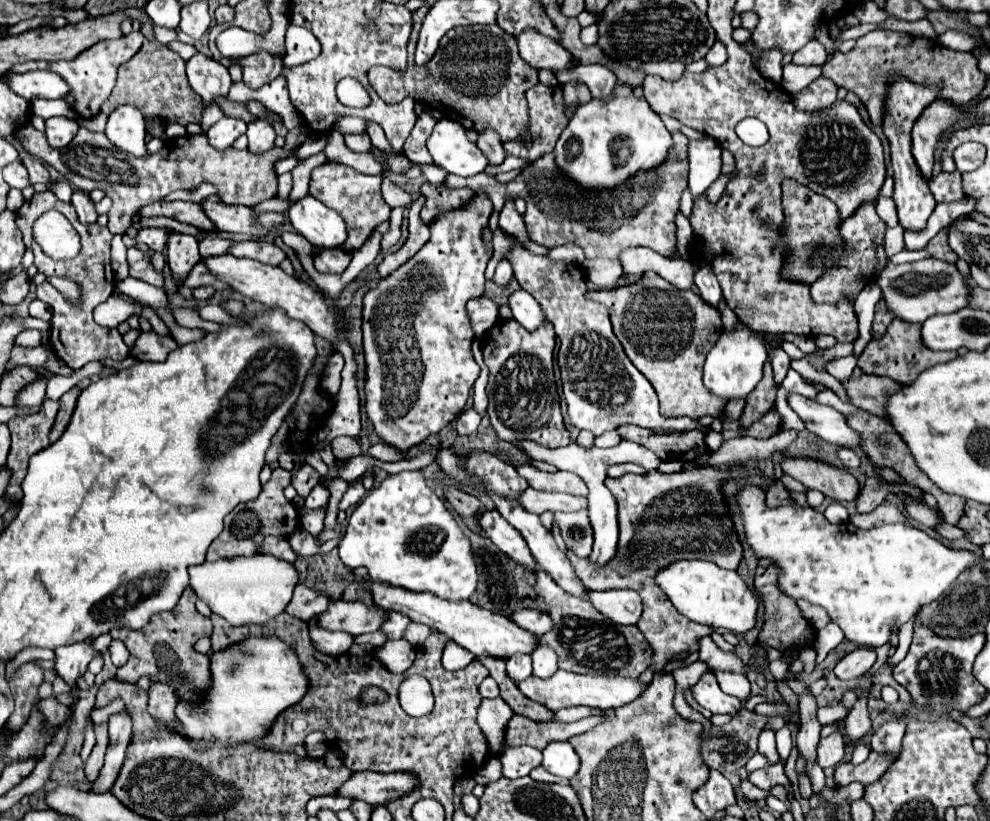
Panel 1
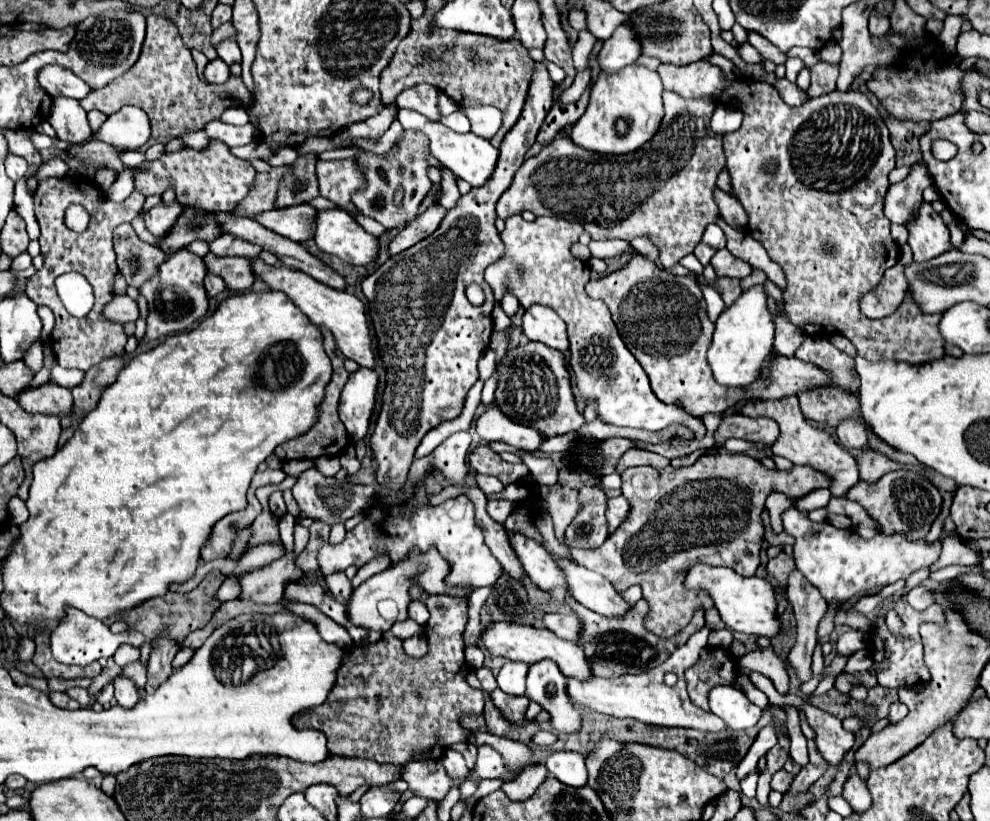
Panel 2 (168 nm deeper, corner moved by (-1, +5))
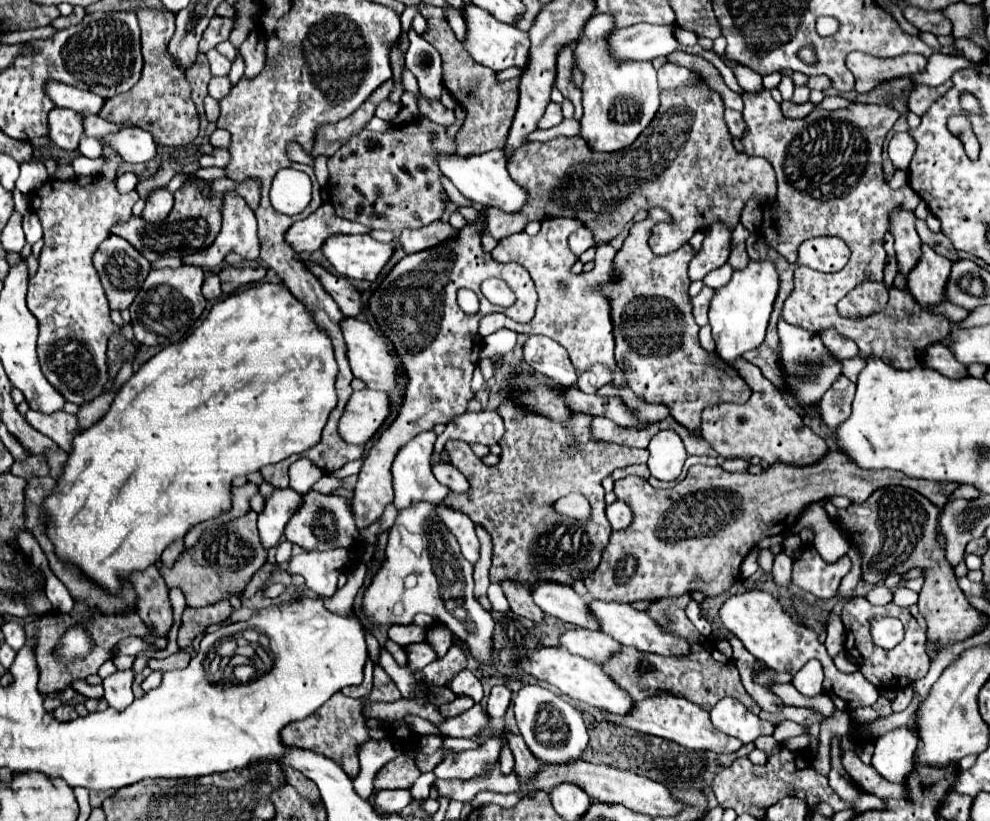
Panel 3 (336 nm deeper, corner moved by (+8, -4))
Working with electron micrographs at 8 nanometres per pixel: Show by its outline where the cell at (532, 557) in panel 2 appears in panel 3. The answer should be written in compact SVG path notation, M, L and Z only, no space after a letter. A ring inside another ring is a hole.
M541 583L539 587L535 587L535 591L531 591L531 595L547 615L573 623L577 627L599 631L599 623L591 615L585 599L579 597L573 589L557 583Z

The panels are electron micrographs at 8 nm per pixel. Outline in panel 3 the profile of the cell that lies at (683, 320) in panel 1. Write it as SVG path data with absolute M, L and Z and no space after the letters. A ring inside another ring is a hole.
M651 209L645 221L633 223L615 257L615 265L623 271L621 283L607 289L611 295L615 323L615 359L627 363L627 383L643 399L651 403L667 403L671 415L689 431L699 431L703 407L717 403L747 403L751 391L737 371L727 367L717 353L709 353L699 345L699 325L691 315L691 297L687 293L687 265L695 255L691 245L669 255L655 255L649 245L651 227L663 219L671 219L665 209Z

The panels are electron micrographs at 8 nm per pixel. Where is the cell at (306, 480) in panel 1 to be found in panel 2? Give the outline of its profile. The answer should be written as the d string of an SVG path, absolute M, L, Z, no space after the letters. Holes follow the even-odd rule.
M310 468L298 476L298 480L292 488L292 494L294 494L296 502L300 504L302 516L324 520L330 526L334 526L336 522L346 522L348 518L364 512L372 504L374 490L376 490L374 486L360 486L360 484L350 484L350 482L340 484L336 478L326 478L316 468Z

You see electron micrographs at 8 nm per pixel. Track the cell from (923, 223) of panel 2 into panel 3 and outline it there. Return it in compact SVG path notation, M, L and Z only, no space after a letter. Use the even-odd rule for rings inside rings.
M923 245L923 257L909 275L909 293L921 307L935 307L945 301L945 285L951 273L951 261Z

